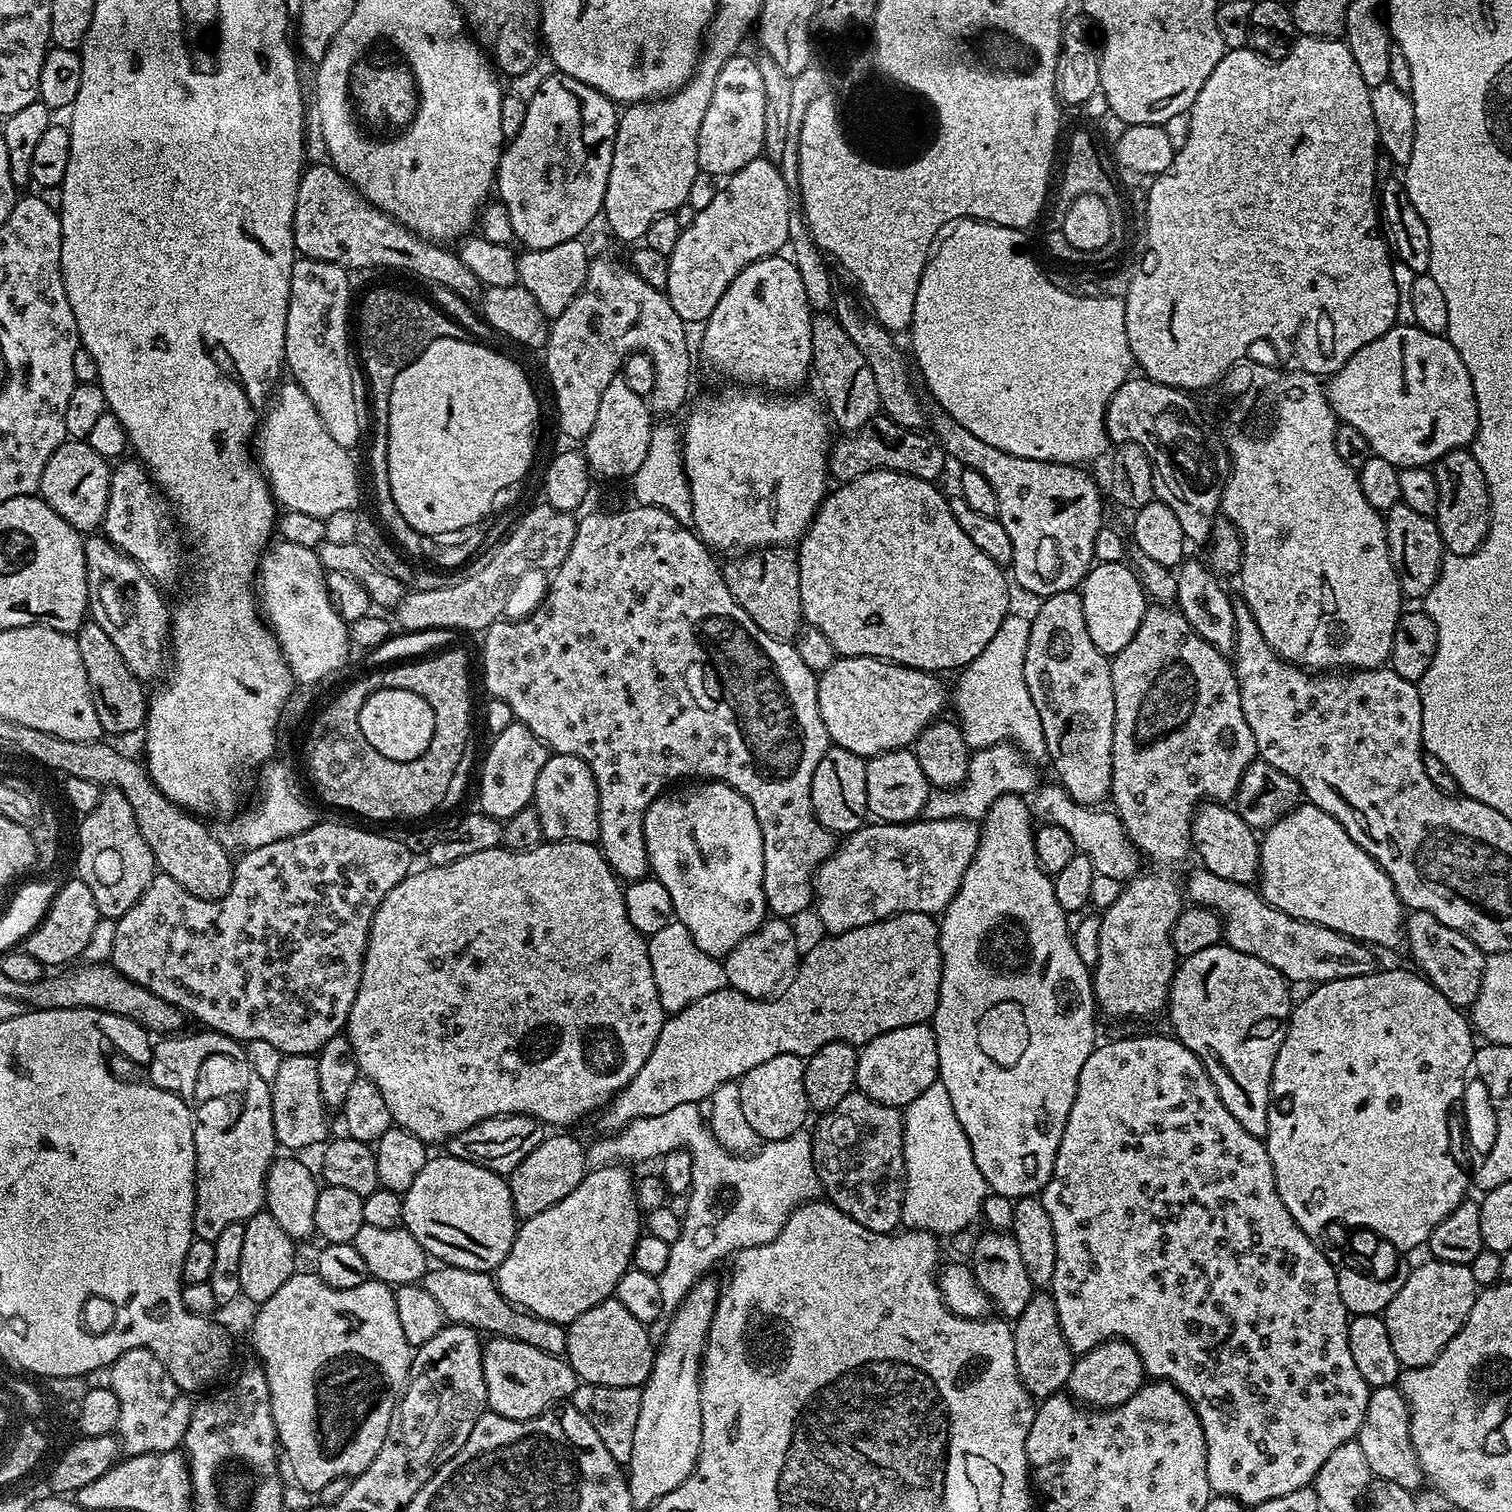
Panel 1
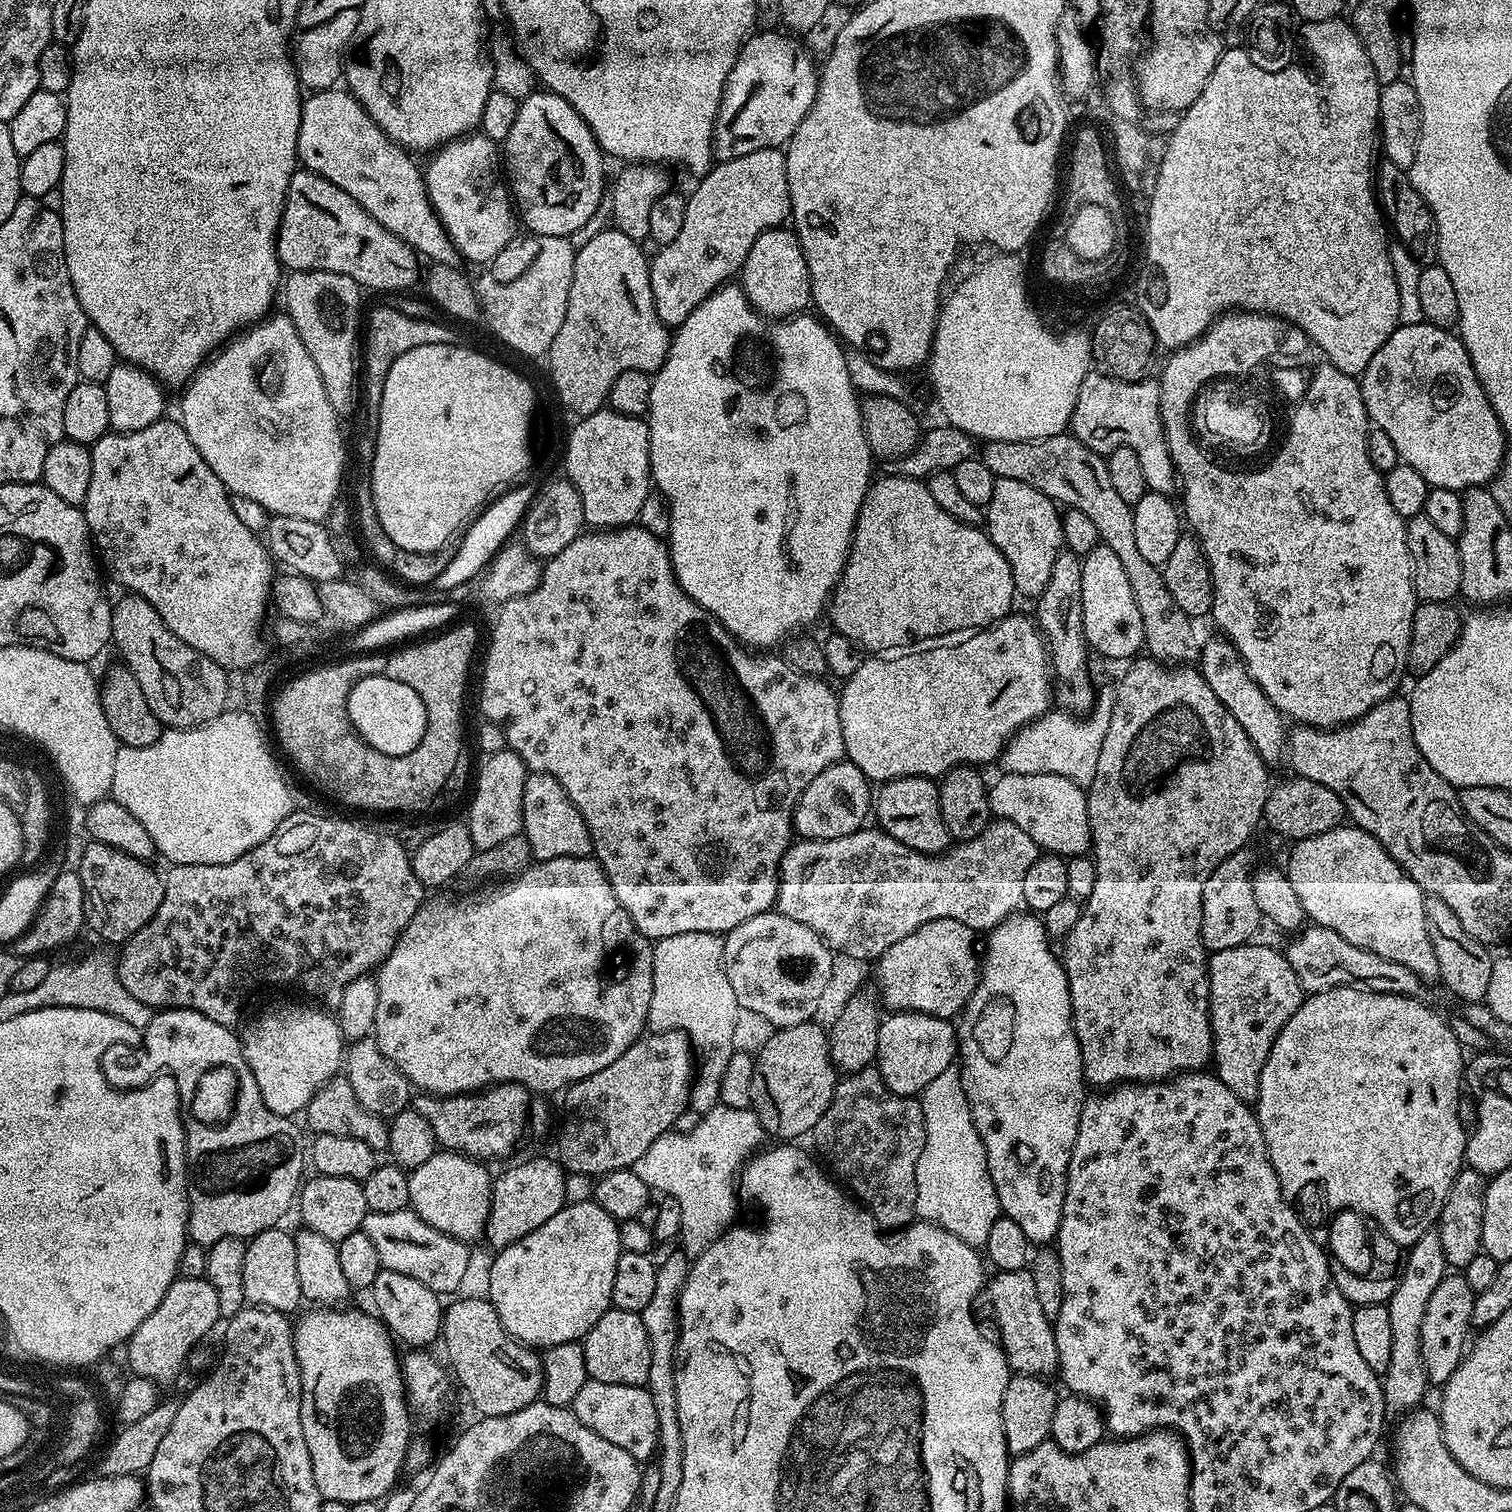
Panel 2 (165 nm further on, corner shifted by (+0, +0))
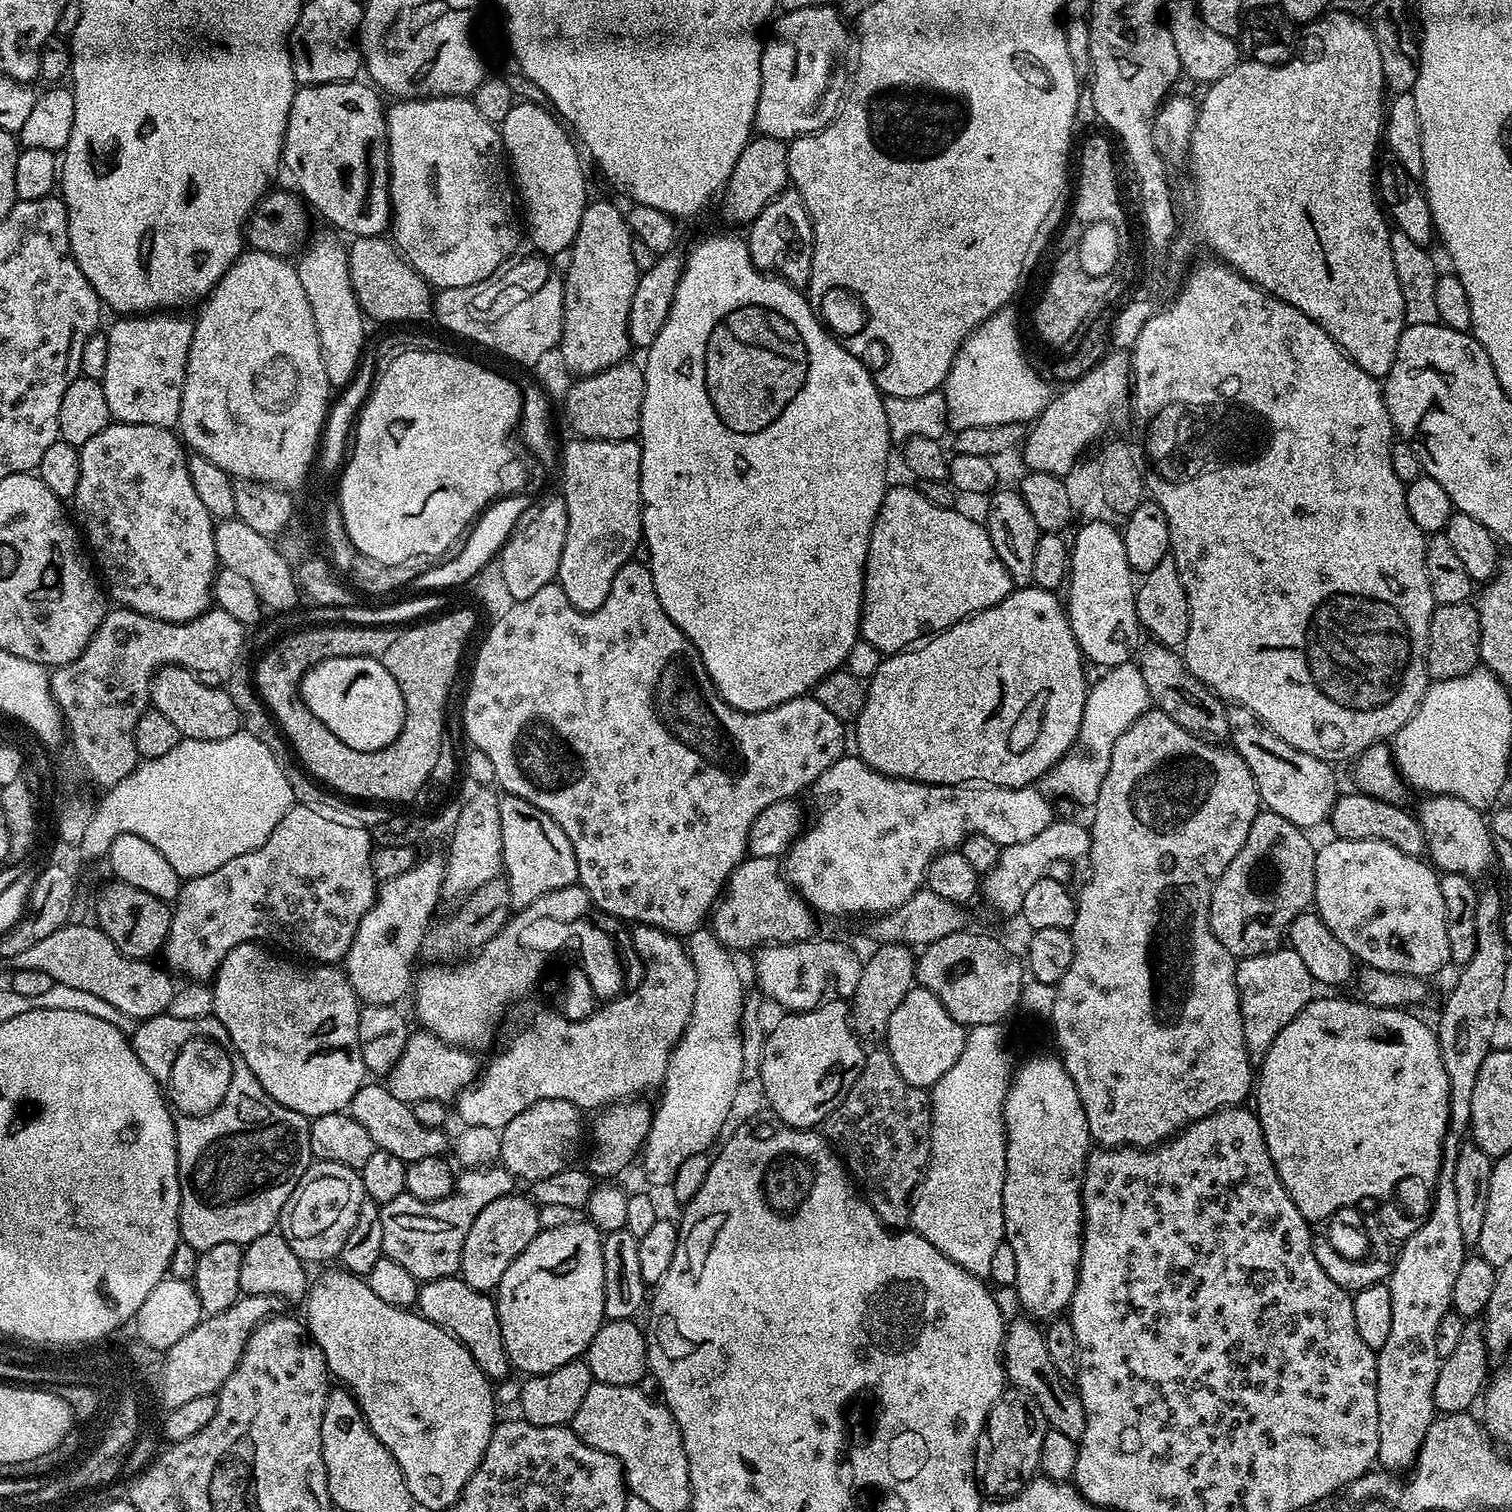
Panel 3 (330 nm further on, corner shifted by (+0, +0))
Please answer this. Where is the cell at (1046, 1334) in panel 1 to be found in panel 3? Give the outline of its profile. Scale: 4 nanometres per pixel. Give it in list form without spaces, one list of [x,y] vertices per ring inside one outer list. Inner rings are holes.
[[[1012,1386],[997,1398],[986,1425],[988,1457],[982,1460],[982,1488],[989,1497],[1016,1496],[1034,1479],[1040,1466],[1044,1435],[1049,1430],[1042,1410],[1031,1394]]]

